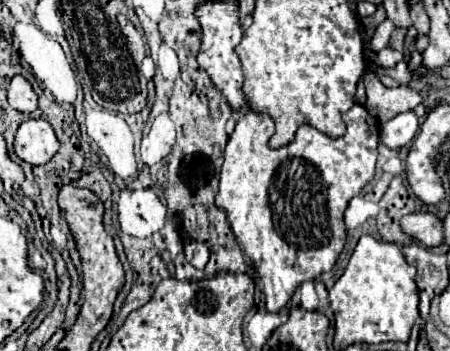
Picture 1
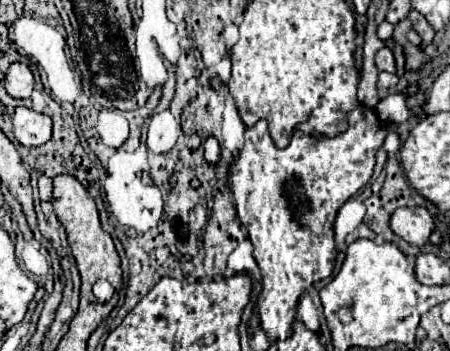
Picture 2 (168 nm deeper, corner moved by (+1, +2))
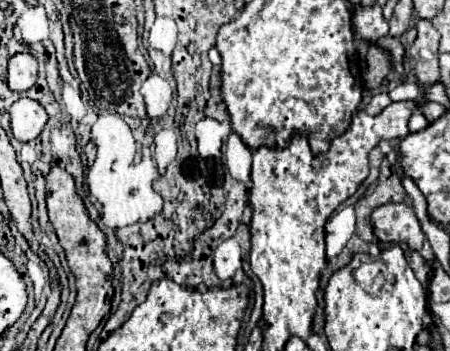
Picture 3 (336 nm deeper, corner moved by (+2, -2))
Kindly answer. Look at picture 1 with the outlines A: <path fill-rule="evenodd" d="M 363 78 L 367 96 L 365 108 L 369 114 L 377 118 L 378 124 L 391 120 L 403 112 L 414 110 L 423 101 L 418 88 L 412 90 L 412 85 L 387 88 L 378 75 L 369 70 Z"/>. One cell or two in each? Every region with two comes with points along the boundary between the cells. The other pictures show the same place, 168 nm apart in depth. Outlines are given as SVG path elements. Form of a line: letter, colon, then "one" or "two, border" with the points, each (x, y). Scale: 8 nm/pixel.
A: one

